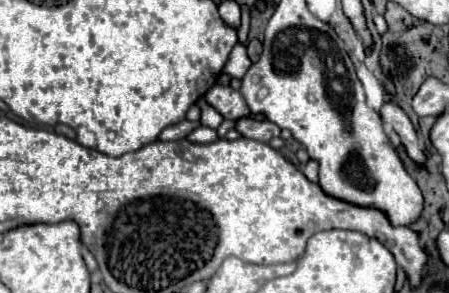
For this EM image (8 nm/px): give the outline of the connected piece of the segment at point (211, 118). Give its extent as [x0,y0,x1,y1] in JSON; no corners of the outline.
[198,98,224,128]

